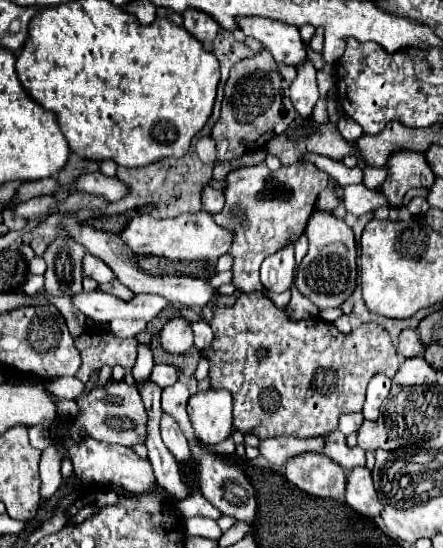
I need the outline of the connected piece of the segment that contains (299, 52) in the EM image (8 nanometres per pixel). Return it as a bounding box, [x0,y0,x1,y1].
[238,17,306,65]

